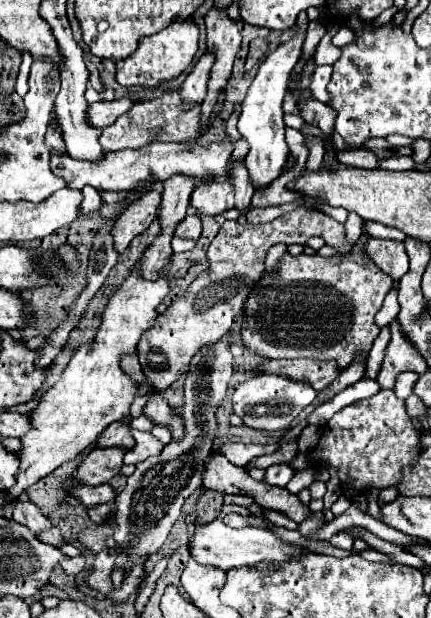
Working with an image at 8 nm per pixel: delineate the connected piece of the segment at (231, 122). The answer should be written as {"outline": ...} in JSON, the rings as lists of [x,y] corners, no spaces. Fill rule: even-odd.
{"outline":[[[235,107],[233,113],[229,117],[227,124],[226,124],[226,133],[228,136],[228,139],[231,139],[231,141],[238,141],[242,136],[239,133],[237,129],[237,122],[239,115],[241,113],[241,107]]]}

